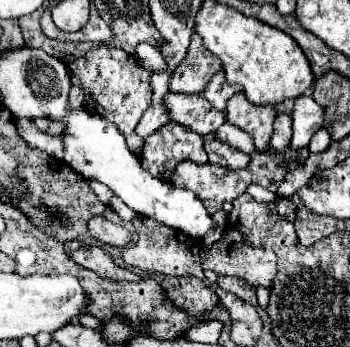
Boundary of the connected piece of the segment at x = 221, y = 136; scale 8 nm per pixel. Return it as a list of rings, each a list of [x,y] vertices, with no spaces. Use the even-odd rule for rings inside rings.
[[[224,122],[224,124],[218,128],[218,140],[226,142],[226,144],[238,148],[238,150],[244,150],[246,154],[258,152],[258,150],[254,148],[254,142],[250,140],[250,134],[242,132],[240,128],[236,128],[236,126],[228,124],[228,122]]]

